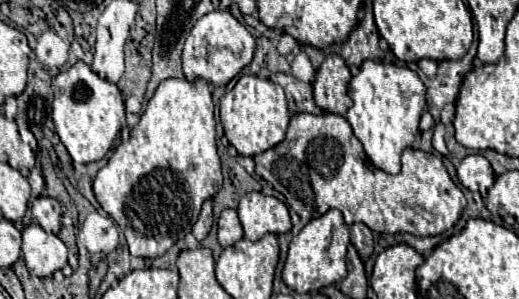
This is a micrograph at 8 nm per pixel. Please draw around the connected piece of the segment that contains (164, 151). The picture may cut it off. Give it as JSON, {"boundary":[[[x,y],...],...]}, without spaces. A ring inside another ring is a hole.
{"boundary":[[[169,79],[157,87],[139,123],[133,127],[131,137],[115,149],[107,165],[97,173],[93,181],[93,193],[99,205],[125,233],[131,255],[159,257],[175,241],[183,239],[191,231],[199,217],[203,201],[215,197],[221,185],[223,175],[215,145],[215,117],[209,85],[205,81],[189,83],[187,79]]]}

